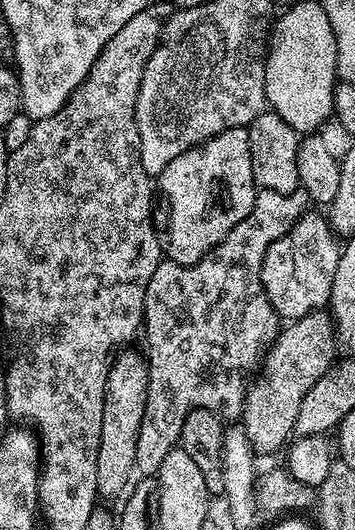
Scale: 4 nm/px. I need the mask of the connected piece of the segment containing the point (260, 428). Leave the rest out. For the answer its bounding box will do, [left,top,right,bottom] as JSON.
[241,309,336,455]

